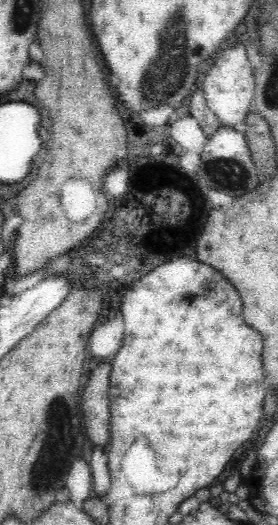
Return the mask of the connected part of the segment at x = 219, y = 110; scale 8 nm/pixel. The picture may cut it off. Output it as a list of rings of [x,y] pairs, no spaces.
[[[236,44],[228,50],[224,50],[216,58],[212,68],[207,71],[206,78],[201,78],[201,87],[208,109],[218,117],[222,126],[235,126],[235,128],[242,129],[246,118],[252,112],[251,105],[255,94],[254,70],[248,61],[246,46]]]

